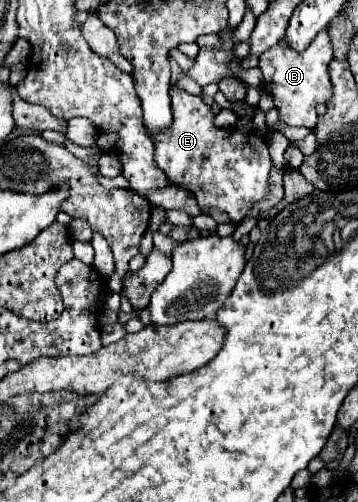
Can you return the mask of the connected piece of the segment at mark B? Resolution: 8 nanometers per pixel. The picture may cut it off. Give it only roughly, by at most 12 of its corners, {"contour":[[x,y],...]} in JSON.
{"contour":[[322,30],[300,54],[260,56],[264,88],[288,126],[314,128],[333,96]]}

